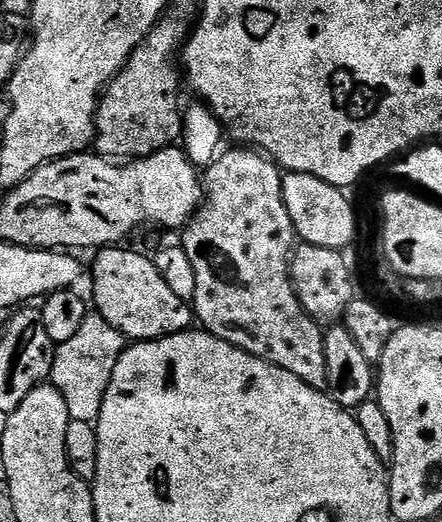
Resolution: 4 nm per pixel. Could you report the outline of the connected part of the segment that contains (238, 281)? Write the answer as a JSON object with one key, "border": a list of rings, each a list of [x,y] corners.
{"border":[[[239,146],[236,152],[226,152],[206,169],[205,203],[181,232],[181,246],[197,274],[194,315],[217,338],[289,370],[289,374],[297,374],[309,386],[326,389],[324,329],[303,309],[291,284],[290,263],[297,237],[283,197],[284,173],[262,151]]]}

